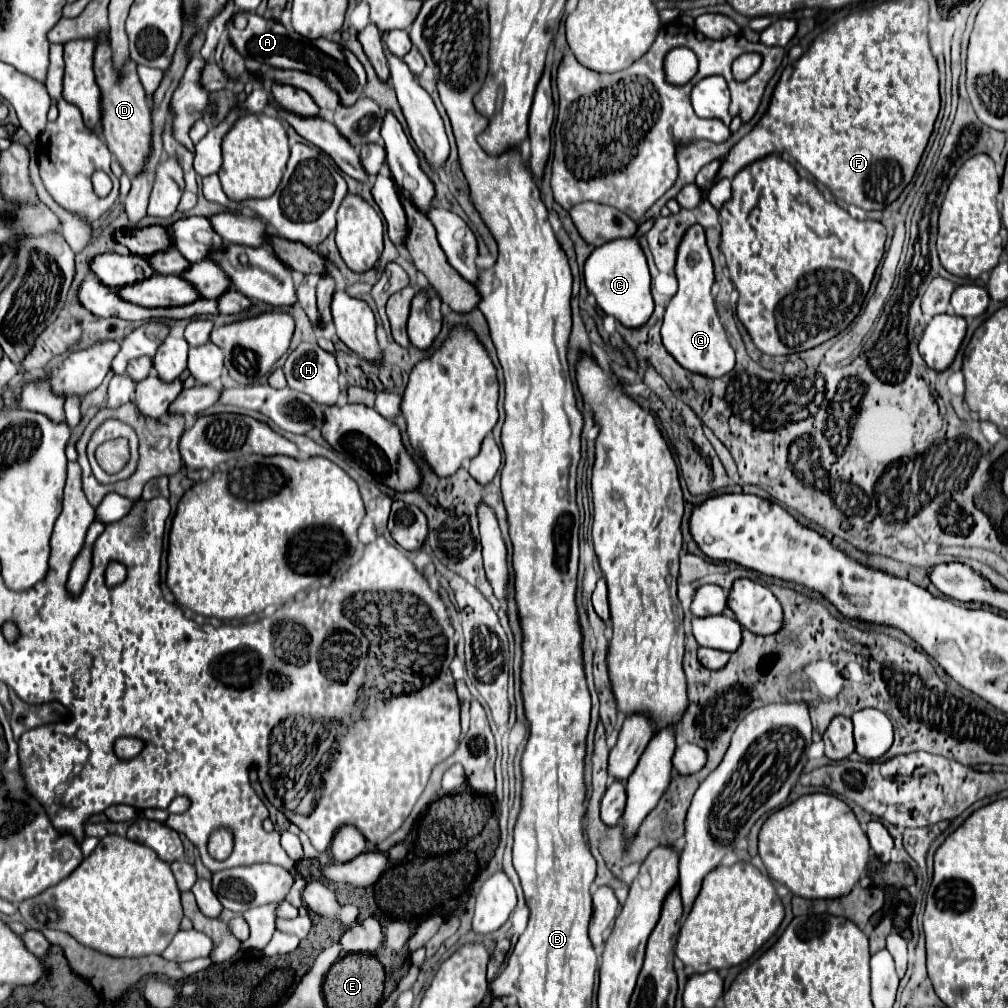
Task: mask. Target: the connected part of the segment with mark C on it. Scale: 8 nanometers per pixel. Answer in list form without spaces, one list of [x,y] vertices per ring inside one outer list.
[[[650,218],[641,224],[633,238],[613,240],[593,250],[593,254],[585,262],[585,284],[587,290],[597,298],[599,308],[605,314],[615,316],[623,326],[641,326],[653,312],[653,298],[651,298],[651,276],[647,268],[645,254],[639,246],[638,238],[647,233],[654,224]]]

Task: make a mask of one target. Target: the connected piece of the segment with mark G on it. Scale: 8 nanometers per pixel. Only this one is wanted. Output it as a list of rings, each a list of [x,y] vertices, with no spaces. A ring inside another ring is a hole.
[[[693,224],[689,232],[685,232],[679,248],[677,248],[677,262],[675,274],[679,280],[679,290],[671,298],[665,308],[661,338],[667,352],[687,370],[703,374],[707,378],[719,378],[733,370],[735,366],[735,352],[725,336],[725,328],[719,322],[715,304],[713,304],[713,262],[705,242],[705,230],[699,224]]]

